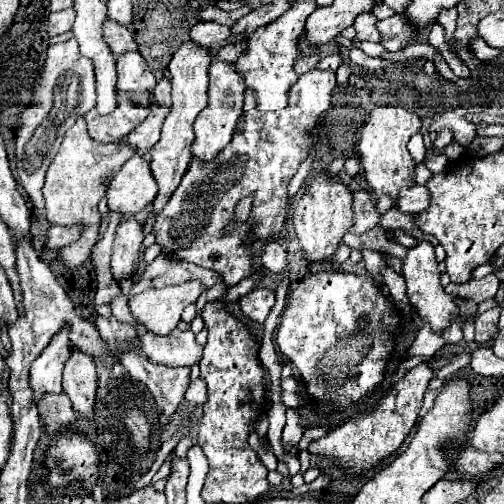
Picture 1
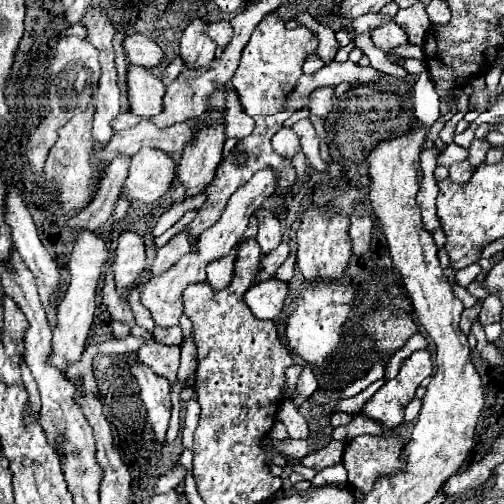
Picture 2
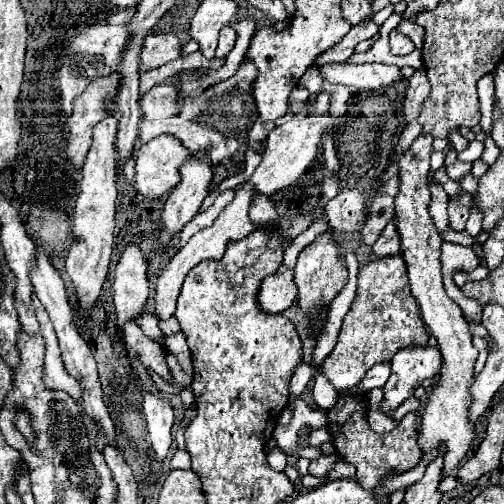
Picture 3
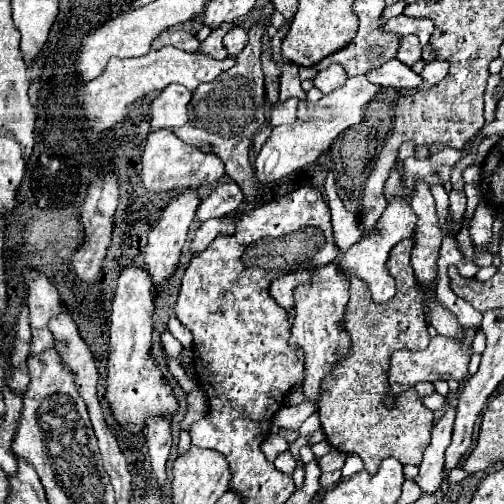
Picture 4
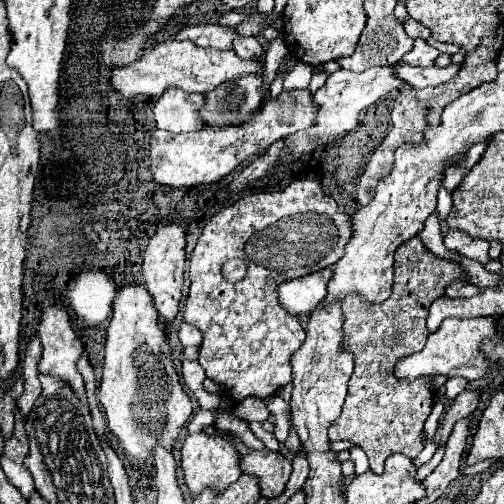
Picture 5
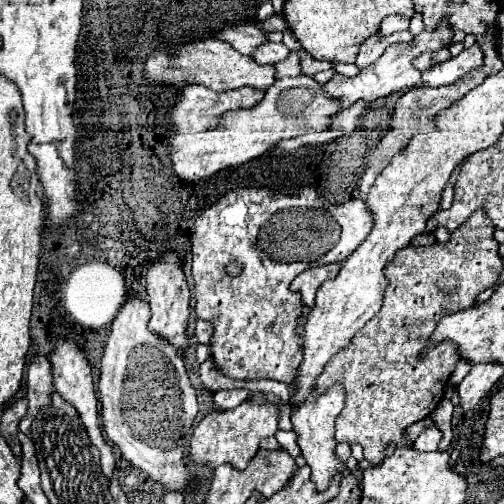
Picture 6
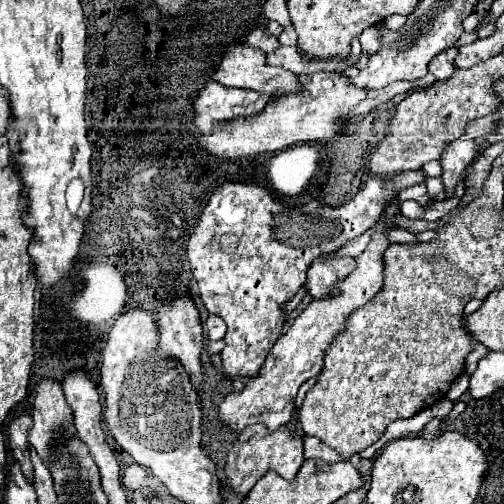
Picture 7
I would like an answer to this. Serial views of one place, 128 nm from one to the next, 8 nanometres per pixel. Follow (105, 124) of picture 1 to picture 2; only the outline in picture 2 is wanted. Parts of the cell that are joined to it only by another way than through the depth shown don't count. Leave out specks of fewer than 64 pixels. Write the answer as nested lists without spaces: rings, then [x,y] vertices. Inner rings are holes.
[[[120,112],[120,114],[116,116],[116,120],[112,122],[112,128],[114,128],[114,130],[128,130],[128,128],[136,126],[140,120],[142,120],[142,118],[136,116],[136,114],[132,114],[132,112]]]

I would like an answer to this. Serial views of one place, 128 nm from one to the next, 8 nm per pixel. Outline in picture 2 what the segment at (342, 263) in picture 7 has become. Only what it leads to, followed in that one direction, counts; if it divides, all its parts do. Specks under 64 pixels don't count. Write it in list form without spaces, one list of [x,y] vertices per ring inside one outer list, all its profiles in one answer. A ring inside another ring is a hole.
[[[270,278],[266,282],[252,284],[244,294],[244,302],[256,318],[272,320],[282,312],[286,294],[288,294],[288,284]]]

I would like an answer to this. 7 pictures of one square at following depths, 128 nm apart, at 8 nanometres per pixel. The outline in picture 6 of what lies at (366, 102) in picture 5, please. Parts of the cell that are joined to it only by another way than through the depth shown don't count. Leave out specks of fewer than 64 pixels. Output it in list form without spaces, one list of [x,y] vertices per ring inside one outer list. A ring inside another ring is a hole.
[[[442,24],[440,28],[436,28],[436,30],[432,30],[432,32],[424,30],[422,34],[418,34],[418,36],[414,38],[412,44],[394,44],[392,48],[388,48],[388,50],[384,52],[384,56],[382,56],[376,64],[372,64],[372,66],[360,70],[360,72],[358,72],[356,76],[352,76],[352,78],[334,74],[326,84],[322,84],[322,92],[324,92],[324,96],[328,96],[328,98],[336,98],[336,100],[340,102],[338,112],[342,112],[342,110],[354,106],[358,100],[372,102],[372,100],[376,100],[376,98],[384,98],[384,96],[388,96],[388,94],[392,94],[392,92],[398,92],[398,90],[404,90],[404,88],[422,86],[422,74],[420,74],[420,70],[416,70],[416,68],[412,66],[412,58],[416,58],[416,56],[422,54],[422,52],[430,52],[430,50],[444,48],[444,44],[452,40],[452,36],[454,36],[454,32],[448,28],[448,24]]]

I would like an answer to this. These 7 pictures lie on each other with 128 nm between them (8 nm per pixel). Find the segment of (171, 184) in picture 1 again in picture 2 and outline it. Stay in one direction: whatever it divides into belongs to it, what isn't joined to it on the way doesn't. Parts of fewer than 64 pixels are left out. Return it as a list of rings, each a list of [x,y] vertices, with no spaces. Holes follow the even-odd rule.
[[[194,18],[180,38],[180,58],[186,64],[184,70],[196,70],[214,60],[216,42],[206,36],[206,24],[208,22]]]

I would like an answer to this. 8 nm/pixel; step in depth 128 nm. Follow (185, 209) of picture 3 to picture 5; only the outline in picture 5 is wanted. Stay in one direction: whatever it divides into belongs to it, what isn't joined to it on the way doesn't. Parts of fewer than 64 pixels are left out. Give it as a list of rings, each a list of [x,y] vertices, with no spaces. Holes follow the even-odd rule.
[[[170,222],[156,230],[154,236],[150,236],[150,242],[144,252],[142,262],[142,274],[144,274],[144,286],[152,294],[156,310],[160,314],[160,324],[168,324],[176,318],[178,304],[182,298],[182,284],[184,284],[184,266],[186,266],[186,254],[184,254],[186,238],[184,228],[176,222]]]

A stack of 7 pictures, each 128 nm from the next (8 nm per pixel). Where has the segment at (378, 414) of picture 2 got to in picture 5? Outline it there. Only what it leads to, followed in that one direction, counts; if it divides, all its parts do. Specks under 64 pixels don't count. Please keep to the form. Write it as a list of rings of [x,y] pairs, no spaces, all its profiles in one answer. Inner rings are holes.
[[[446,318],[444,324],[440,326],[438,332],[428,336],[428,342],[424,346],[422,352],[404,356],[396,362],[394,366],[394,376],[400,378],[420,378],[420,376],[460,376],[466,378],[468,382],[482,378],[488,368],[490,362],[480,354],[478,344],[482,340],[492,340],[492,342],[500,342],[498,338],[498,322],[496,318],[470,318],[470,320],[458,320],[458,318]]]

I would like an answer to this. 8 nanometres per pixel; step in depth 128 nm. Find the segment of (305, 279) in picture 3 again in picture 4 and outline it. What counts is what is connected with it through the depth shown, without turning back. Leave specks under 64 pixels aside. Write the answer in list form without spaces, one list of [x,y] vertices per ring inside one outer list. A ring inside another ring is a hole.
[[[326,264],[310,270],[312,278],[310,284],[302,284],[296,288],[294,298],[296,298],[296,318],[292,324],[292,336],[290,344],[300,346],[304,350],[304,360],[306,360],[306,370],[304,370],[304,396],[308,400],[318,400],[320,396],[320,382],[322,378],[334,368],[334,364],[348,354],[350,348],[350,336],[342,332],[340,320],[346,310],[348,302],[348,276],[336,268],[336,264]]]

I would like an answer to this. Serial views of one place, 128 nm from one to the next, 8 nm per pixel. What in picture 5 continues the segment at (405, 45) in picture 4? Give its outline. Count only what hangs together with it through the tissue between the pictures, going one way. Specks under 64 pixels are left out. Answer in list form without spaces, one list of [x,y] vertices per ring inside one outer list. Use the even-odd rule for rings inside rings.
[[[414,40],[414,50],[404,54],[404,62],[412,64],[412,66],[430,66],[434,62],[434,58],[438,56],[438,50],[428,46],[424,40]]]

